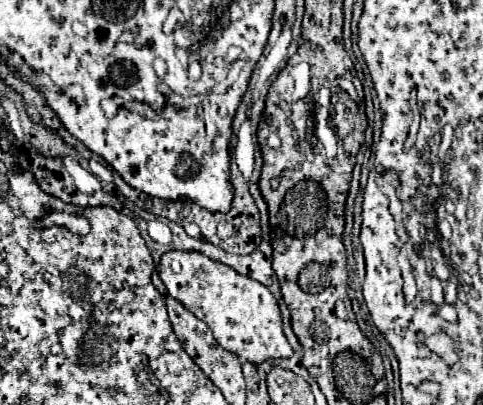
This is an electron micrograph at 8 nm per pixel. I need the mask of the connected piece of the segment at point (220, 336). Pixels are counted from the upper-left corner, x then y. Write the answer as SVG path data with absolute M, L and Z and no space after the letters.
M171 250L163 254L157 270L169 296L201 318L211 328L219 346L223 346L227 352L251 362L253 366L259 366L265 360L293 356L293 348L281 330L277 300L257 280L251 280L199 252Z

